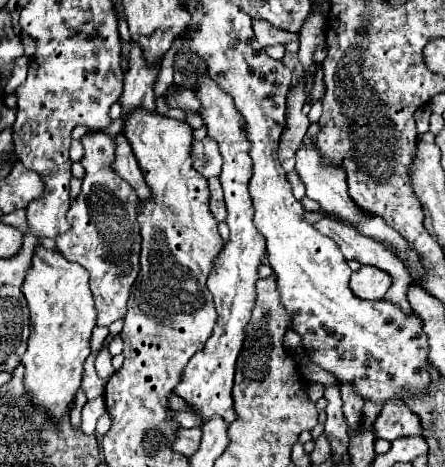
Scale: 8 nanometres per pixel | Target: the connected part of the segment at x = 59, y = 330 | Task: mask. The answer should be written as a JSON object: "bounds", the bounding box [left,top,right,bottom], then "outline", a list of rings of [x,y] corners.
{"bounds":[21,247,97,423],"outline":[[[39,247],[21,289],[31,311],[29,347],[23,355],[23,385],[35,411],[47,415],[51,423],[59,423],[75,403],[83,381],[83,365],[91,353],[89,341],[97,313],[89,289],[89,273],[81,265],[67,261],[59,251]]]}

